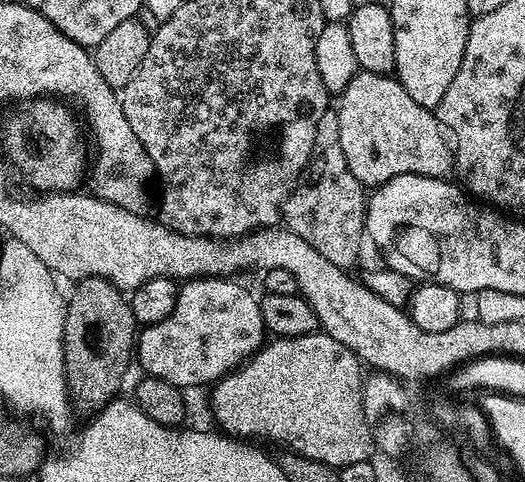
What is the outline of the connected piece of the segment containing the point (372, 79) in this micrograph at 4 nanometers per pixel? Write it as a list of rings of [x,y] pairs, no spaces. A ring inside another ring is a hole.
[[[359,70],[339,93],[339,100],[341,105],[335,108],[339,118],[339,146],[343,146],[343,158],[347,158],[351,174],[355,174],[361,184],[380,186],[403,174],[445,178],[454,171],[455,156],[436,115],[430,109],[419,106],[419,102],[415,102],[415,98],[411,98],[411,94],[407,94],[407,90],[403,90],[401,83],[392,75]]]

